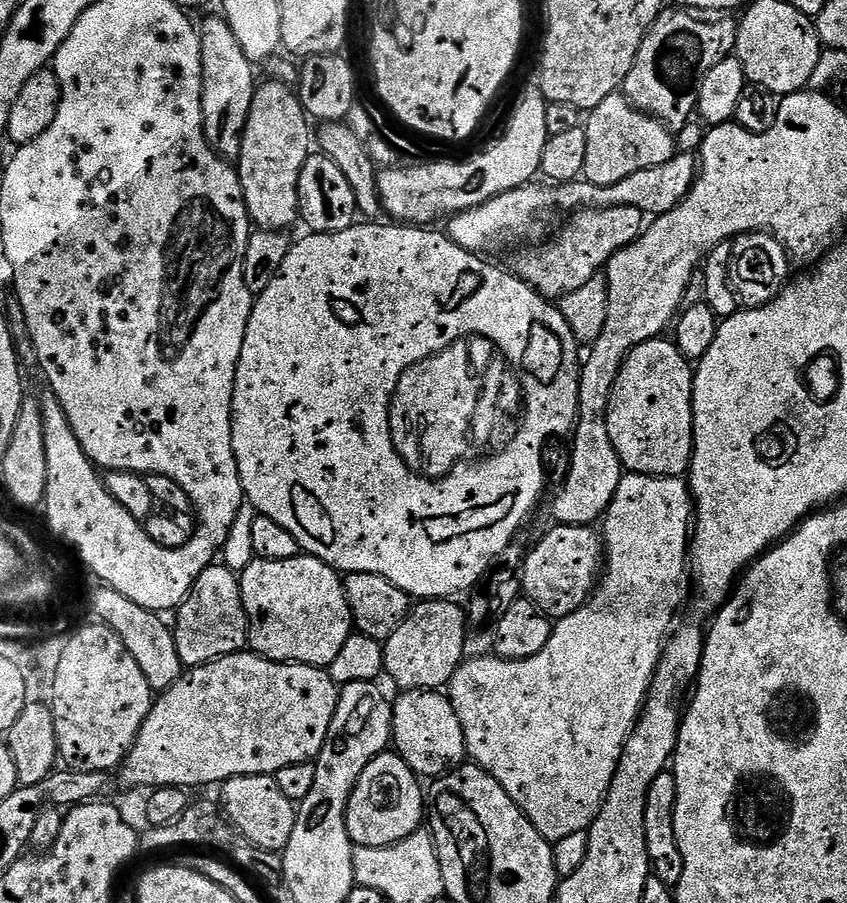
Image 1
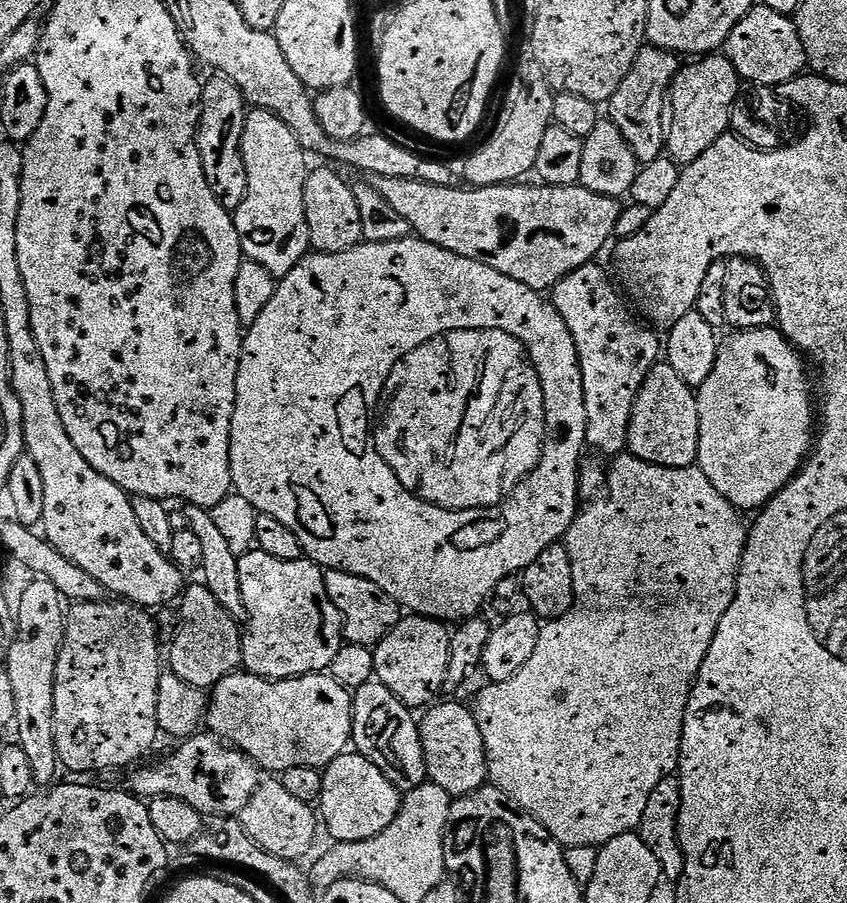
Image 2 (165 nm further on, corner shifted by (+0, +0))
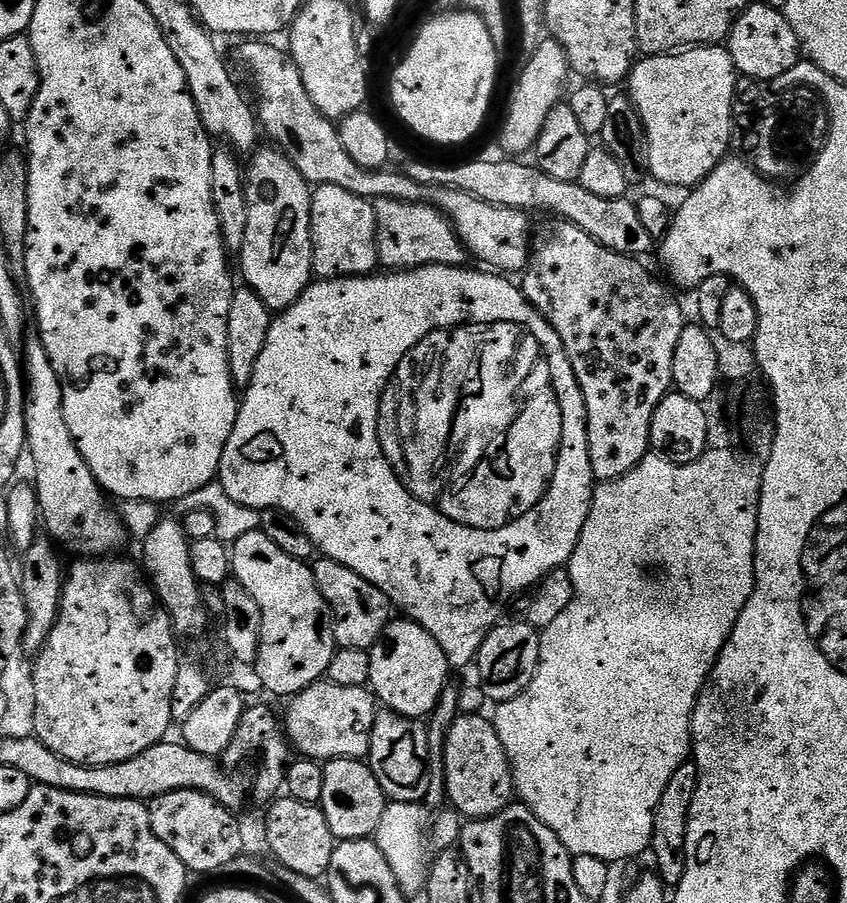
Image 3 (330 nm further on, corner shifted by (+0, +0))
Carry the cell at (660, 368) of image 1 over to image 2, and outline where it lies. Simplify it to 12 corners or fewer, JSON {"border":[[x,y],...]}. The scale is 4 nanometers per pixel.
{"border":[[657,362],[638,390],[627,451],[691,468],[696,392]]}

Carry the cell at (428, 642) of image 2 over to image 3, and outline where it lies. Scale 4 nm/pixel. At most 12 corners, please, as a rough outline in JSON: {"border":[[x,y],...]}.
{"border":[[413,620],[388,621],[368,652],[387,711],[431,717],[449,683],[442,646]]}

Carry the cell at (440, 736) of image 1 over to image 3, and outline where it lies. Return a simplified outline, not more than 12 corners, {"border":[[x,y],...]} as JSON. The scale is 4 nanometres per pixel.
{"border":[[461,714],[444,746],[447,799],[481,820],[514,800],[491,719]]}

